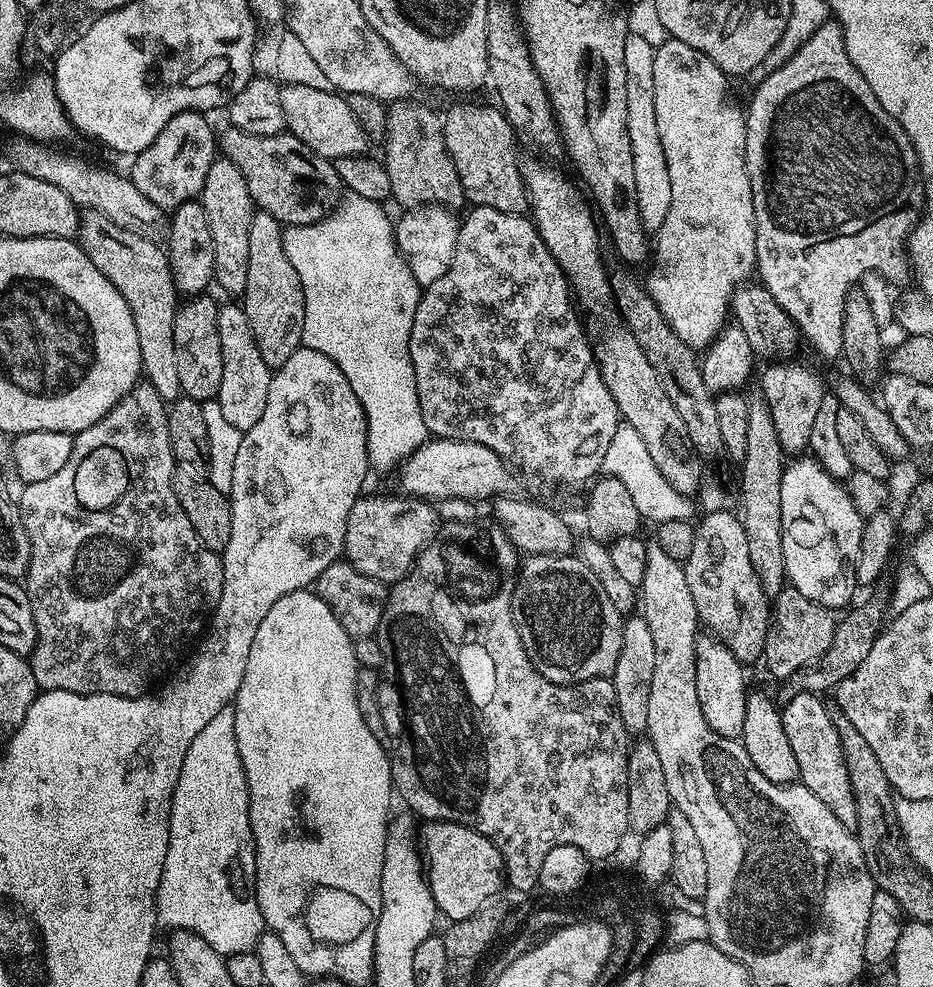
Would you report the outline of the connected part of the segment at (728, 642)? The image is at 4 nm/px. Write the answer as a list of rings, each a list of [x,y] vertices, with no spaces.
[[[705,511],[704,517],[695,525],[694,544],[690,556],[685,560],[684,573],[686,583],[690,586],[690,595],[694,597],[696,614],[701,625],[704,624],[709,633],[721,640],[738,658],[740,663],[748,666],[751,660],[759,661],[764,654],[764,643],[770,623],[770,598],[762,590],[758,574],[754,574],[754,566],[750,563],[750,546],[746,542],[746,530],[735,511]]]

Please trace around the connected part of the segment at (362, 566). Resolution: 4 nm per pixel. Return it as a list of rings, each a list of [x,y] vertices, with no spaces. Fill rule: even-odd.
[[[361,494],[350,510],[344,535],[344,556],[362,574],[391,586],[411,570],[420,551],[438,535],[436,512],[431,503],[419,498],[368,496]]]

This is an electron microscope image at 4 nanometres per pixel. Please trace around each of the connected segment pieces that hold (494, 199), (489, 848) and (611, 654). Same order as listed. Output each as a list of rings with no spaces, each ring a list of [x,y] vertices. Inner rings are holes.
[[[456,104],[443,113],[444,141],[449,158],[458,170],[464,199],[472,206],[494,206],[502,214],[525,215],[529,211],[528,191],[524,189],[521,161],[516,161],[517,139],[499,107],[467,108]]]
[[[433,820],[425,823],[423,826],[425,828],[421,832],[419,829],[418,832],[418,848],[422,853],[422,863],[426,869],[426,879],[436,903],[437,913],[443,919],[445,916],[445,921],[448,922],[470,918],[470,914],[474,914],[479,908],[483,908],[485,904],[495,897],[492,895],[500,887],[502,889],[505,887],[506,873],[504,871],[502,854],[494,846],[494,842],[490,842],[490,838],[486,838],[482,834],[478,834],[461,824],[446,822],[445,820]]]
[[[579,555],[528,556],[525,564],[518,568],[518,579],[512,590],[512,617],[522,638],[526,658],[546,678],[555,684],[581,684],[583,680],[599,680],[611,677],[618,662],[618,650],[622,650],[622,634],[625,617],[606,598],[602,582],[581,562]]]

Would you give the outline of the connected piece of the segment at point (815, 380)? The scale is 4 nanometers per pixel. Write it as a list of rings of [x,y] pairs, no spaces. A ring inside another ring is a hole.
[[[792,362],[769,363],[772,365],[760,376],[759,391],[770,410],[770,418],[774,420],[774,430],[778,432],[778,442],[782,450],[786,454],[800,454],[807,449],[810,429],[814,426],[818,409],[822,407],[826,388],[814,369],[807,368],[804,364],[788,363]]]

